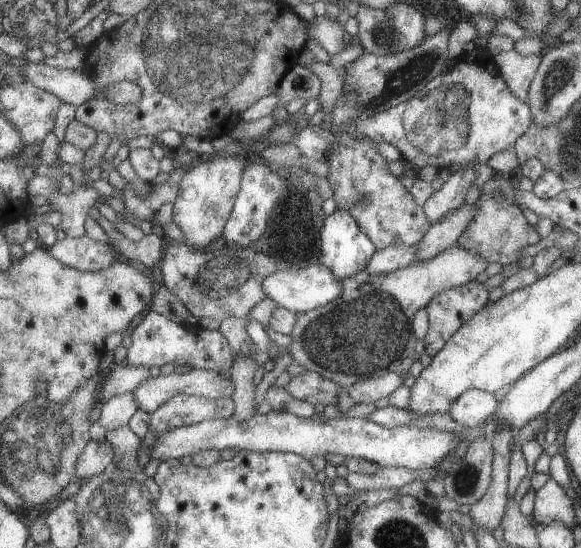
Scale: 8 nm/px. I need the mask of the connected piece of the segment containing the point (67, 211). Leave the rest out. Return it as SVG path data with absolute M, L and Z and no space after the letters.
M78 186L72 195L56 192L54 197L50 197L50 203L54 207L60 207L62 213L62 220L58 227L71 238L86 236L86 219L90 207L97 207L98 199L100 193L88 187Z

